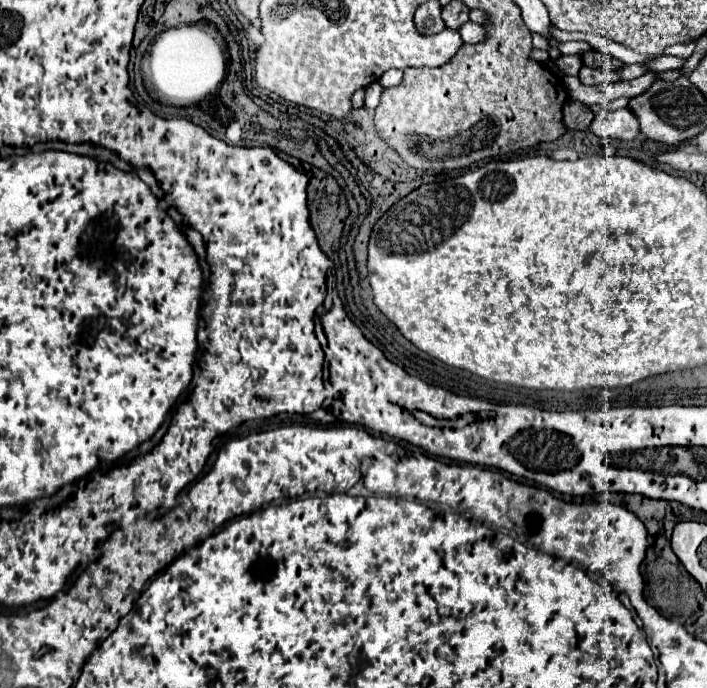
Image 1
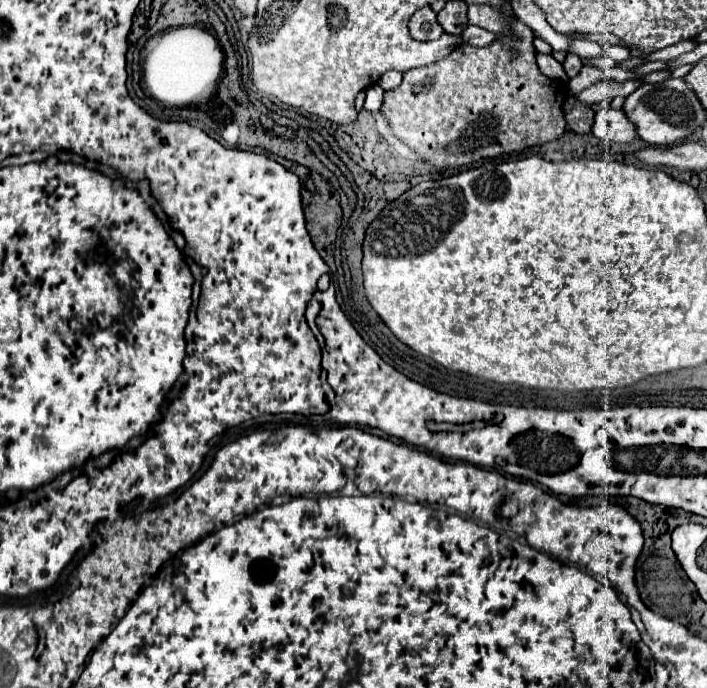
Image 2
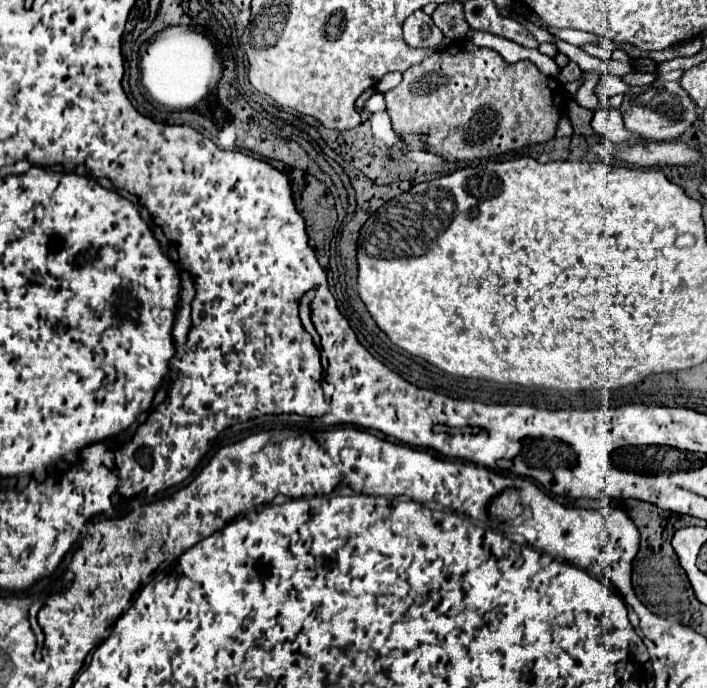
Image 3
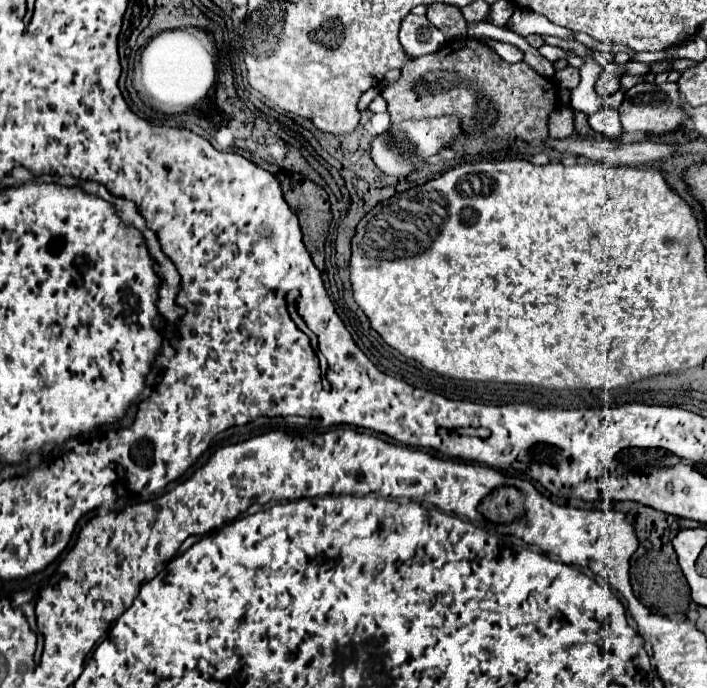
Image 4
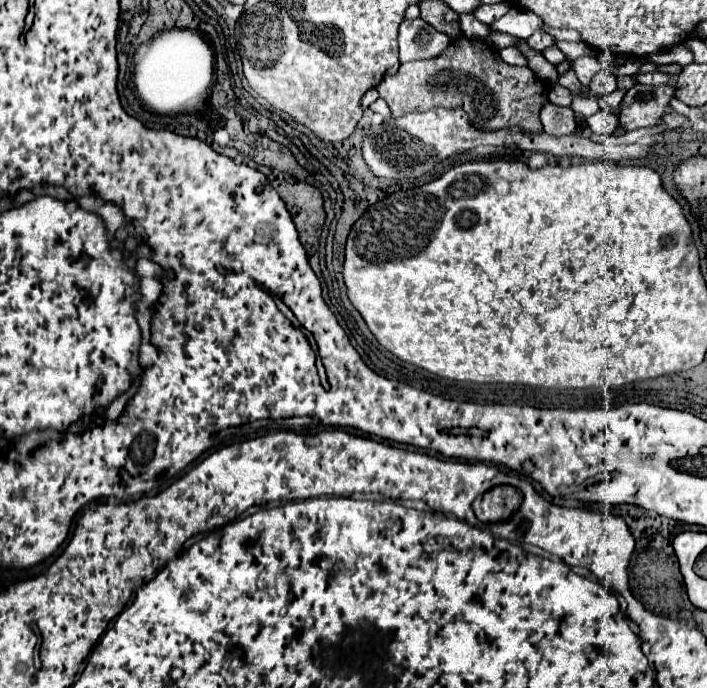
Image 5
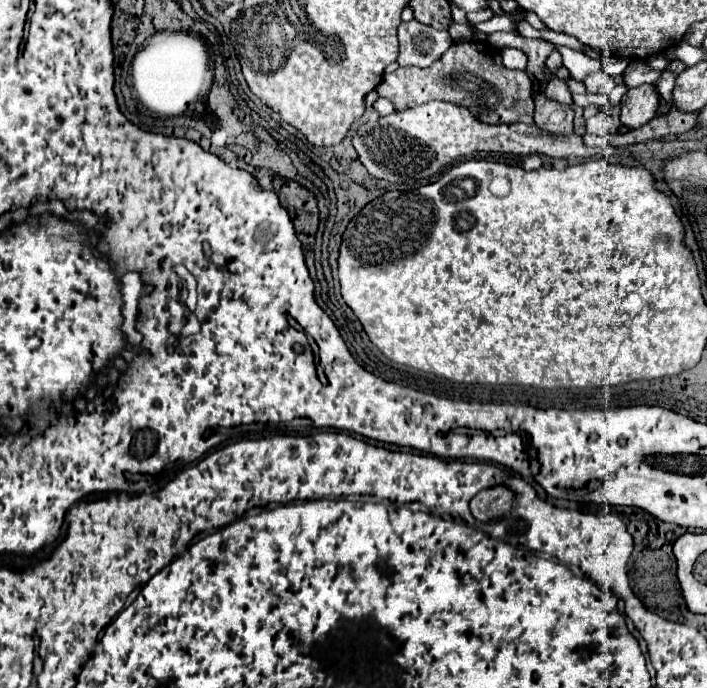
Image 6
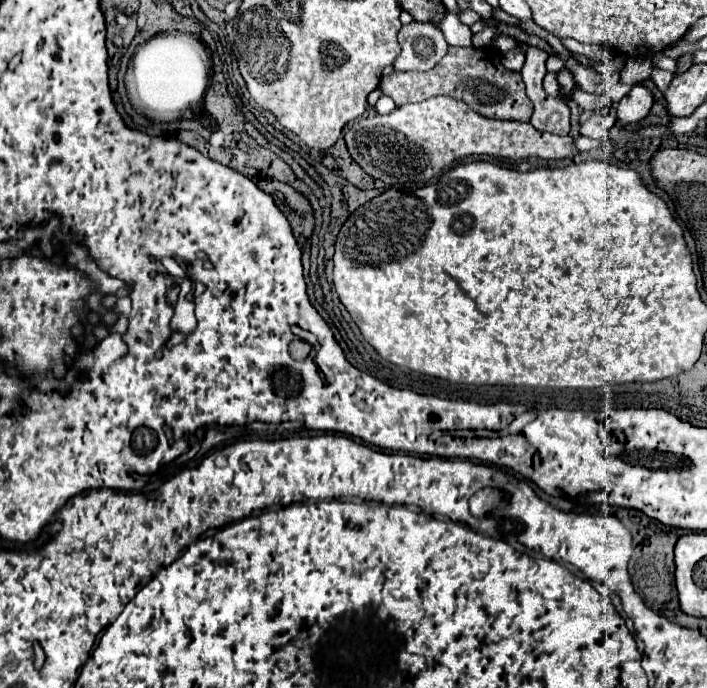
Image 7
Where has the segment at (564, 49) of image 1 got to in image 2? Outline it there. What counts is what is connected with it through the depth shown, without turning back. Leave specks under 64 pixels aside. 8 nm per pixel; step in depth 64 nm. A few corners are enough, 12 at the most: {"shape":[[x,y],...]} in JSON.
{"shape":[[572,40],[570,52],[578,56],[606,56],[596,42]]}

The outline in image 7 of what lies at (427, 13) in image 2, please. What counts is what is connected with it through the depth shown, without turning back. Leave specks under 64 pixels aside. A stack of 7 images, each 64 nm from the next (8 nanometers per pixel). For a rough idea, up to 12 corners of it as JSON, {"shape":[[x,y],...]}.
{"shape":[[432,24],[402,26],[396,72],[432,70],[448,52]]}

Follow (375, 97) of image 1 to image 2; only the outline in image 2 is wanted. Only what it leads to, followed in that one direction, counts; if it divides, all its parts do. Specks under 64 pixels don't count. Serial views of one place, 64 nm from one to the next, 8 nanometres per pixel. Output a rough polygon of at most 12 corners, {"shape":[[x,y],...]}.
{"shape":[[378,84],[366,90],[364,108],[378,112],[382,106],[382,90]]}

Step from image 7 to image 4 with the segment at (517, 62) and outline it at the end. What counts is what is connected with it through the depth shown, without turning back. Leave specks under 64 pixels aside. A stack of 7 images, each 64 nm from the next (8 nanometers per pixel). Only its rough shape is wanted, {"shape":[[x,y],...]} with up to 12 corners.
{"shape":[[486,40],[502,60],[510,64],[524,60],[516,46]]}

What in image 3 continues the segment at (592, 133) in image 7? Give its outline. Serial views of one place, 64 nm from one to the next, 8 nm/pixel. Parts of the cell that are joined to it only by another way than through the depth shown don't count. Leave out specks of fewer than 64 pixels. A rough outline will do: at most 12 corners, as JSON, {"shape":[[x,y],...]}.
{"shape":[[600,108],[594,112],[592,128],[612,144],[628,142],[620,110]]}

